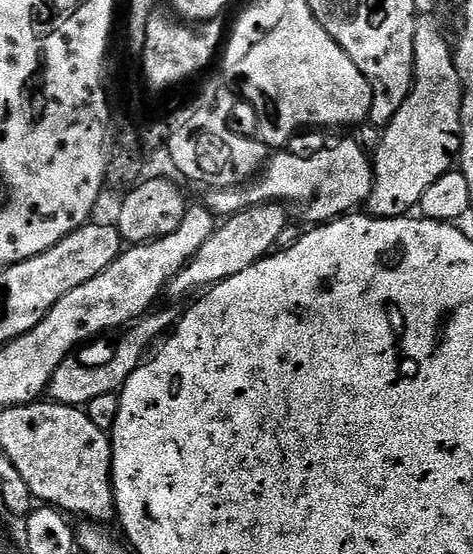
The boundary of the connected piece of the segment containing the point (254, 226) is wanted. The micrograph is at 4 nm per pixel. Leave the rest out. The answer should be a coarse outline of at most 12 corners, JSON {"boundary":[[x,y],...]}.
{"boundary":[[270,201],[228,216],[169,282],[181,299],[264,259],[287,226]]}

